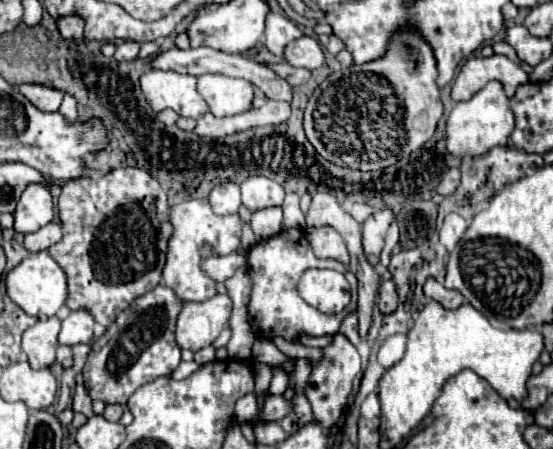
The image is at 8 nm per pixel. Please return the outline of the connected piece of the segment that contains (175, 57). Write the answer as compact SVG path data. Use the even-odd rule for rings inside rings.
M201 46L201 48L189 48L189 50L179 50L179 48L171 48L165 52L159 52L147 68L157 68L157 70L173 70L179 74L193 74L193 76L201 76L201 74L225 74L225 76L237 76L237 78L245 78L251 84L255 84L267 98L271 100L285 100L291 102L293 98L293 86L283 80L281 76L277 76L267 64L257 62L245 54L225 54L221 50L213 50L209 46Z

